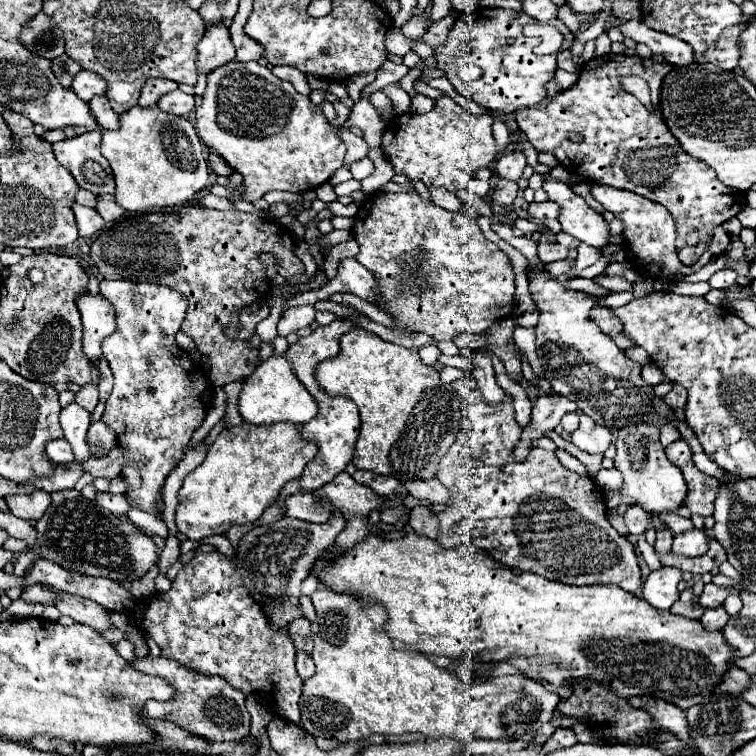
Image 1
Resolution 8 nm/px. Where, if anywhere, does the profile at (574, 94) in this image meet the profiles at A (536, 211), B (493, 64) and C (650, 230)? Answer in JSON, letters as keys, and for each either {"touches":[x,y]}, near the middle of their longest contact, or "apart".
{"A":"apart","B":{"touches":[531,107]},"C":{"touches":[665,208]}}

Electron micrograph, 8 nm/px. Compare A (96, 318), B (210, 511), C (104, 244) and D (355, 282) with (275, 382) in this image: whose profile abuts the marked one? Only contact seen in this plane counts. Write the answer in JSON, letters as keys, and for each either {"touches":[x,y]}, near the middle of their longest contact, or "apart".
{"A":"apart","B":{"touches":[272,422]},"C":{"touches":[251,373]},"D":"apart"}

